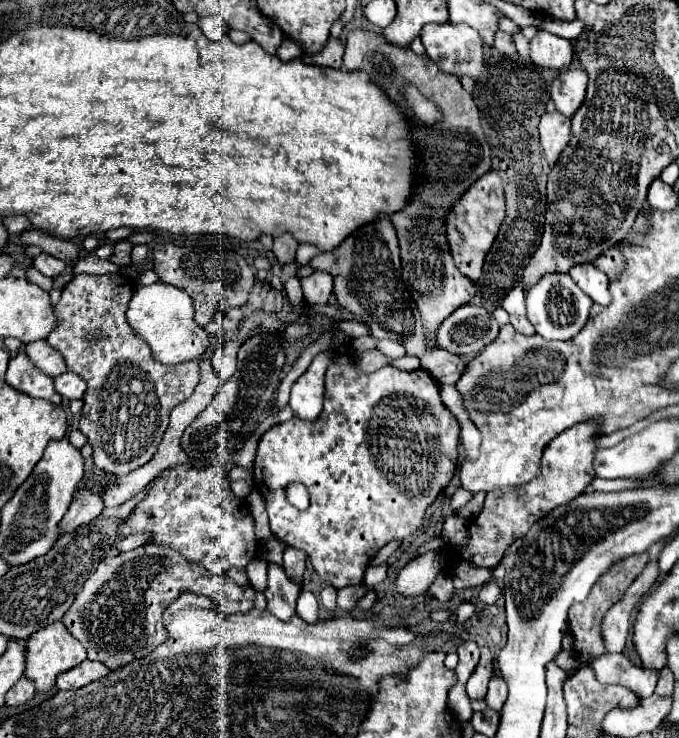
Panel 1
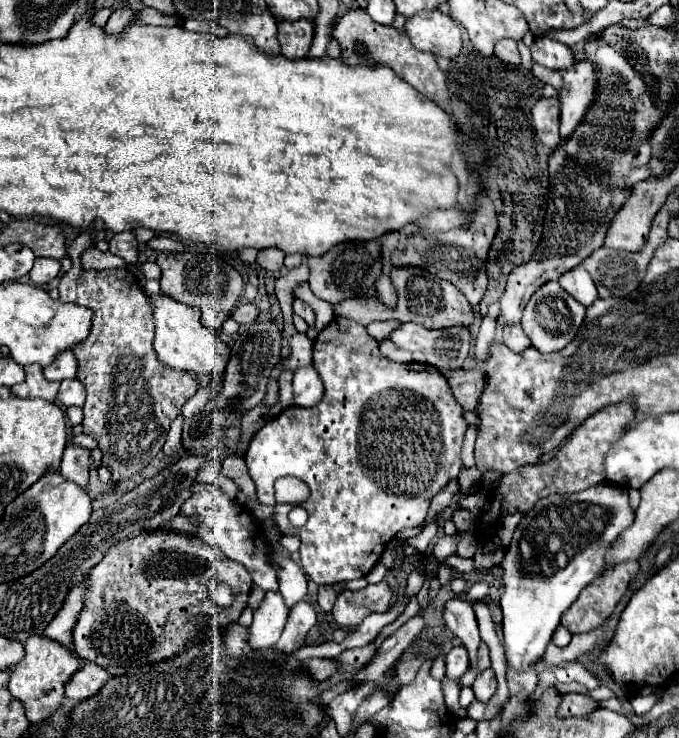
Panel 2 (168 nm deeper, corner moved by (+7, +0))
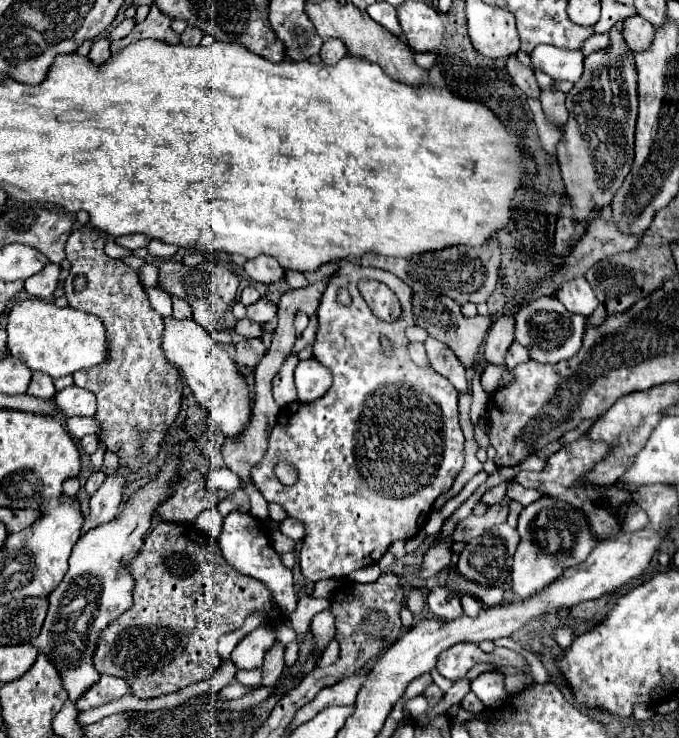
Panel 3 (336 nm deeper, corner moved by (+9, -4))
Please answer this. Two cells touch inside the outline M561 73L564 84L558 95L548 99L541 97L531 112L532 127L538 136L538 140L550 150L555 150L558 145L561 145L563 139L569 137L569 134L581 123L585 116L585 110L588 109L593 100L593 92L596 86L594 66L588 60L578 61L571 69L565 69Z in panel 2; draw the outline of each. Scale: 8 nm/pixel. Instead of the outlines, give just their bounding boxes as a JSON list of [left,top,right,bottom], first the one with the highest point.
[[557,60,596,139],[531,96,563,150]]

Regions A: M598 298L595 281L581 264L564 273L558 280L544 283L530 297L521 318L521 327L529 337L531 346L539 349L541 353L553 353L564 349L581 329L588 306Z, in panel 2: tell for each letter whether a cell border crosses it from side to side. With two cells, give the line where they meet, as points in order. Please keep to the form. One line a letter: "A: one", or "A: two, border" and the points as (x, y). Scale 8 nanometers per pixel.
A: two, border (557, 280), (562, 287), (586, 308)

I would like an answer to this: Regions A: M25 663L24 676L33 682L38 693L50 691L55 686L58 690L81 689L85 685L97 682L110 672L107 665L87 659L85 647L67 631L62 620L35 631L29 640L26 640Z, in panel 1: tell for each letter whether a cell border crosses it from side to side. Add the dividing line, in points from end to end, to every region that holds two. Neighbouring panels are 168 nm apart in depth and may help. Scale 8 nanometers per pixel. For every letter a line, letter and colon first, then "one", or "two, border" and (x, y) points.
A: two, border (86, 659), (63, 671), (56, 678), (56, 685)

